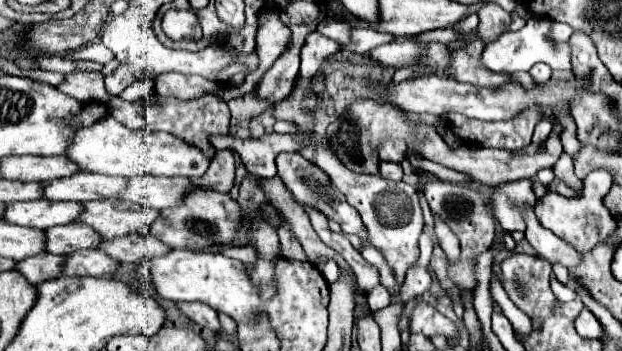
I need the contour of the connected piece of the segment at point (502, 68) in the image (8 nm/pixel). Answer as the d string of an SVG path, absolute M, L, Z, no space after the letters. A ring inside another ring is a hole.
M533 16L521 30L517 32L505 32L501 34L495 42L487 44L483 50L483 66L493 70L493 72L519 72L519 70L529 70L537 62L549 64L553 70L569 70L571 64L571 44L563 42L561 46L555 46L551 40L551 26L553 26L551 16Z

